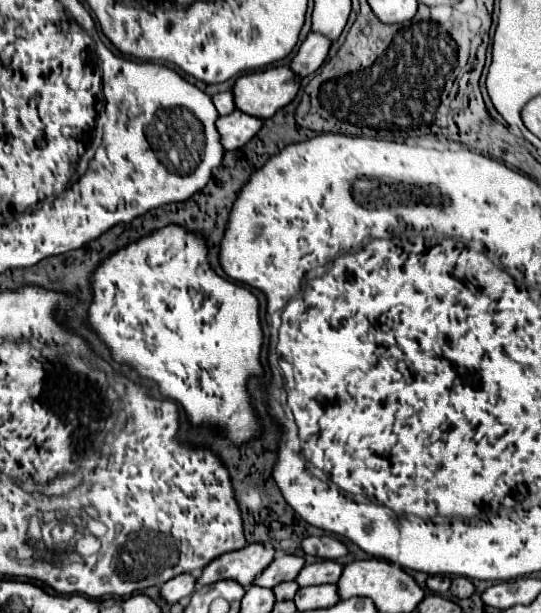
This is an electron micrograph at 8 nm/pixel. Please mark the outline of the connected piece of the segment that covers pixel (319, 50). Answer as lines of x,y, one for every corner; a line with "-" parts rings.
309,33
307,39
301,43
299,51
295,53
295,57
289,63
289,69
299,75
299,77
307,77
313,75
319,65
325,61
327,51
329,51
331,41
319,33

